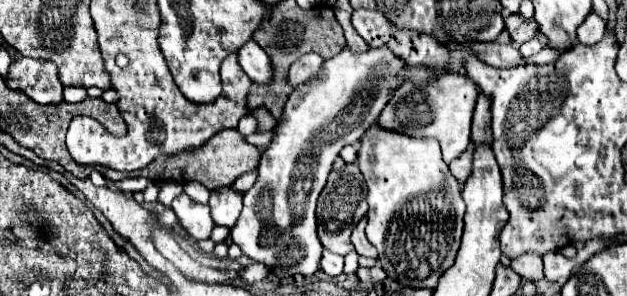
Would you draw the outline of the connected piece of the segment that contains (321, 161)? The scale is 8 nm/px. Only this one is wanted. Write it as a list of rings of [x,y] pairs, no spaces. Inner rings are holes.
[[[343,47],[343,51],[323,63],[315,77],[293,89],[275,129],[245,137],[248,143],[267,148],[257,165],[259,177],[243,195],[241,215],[231,229],[233,243],[237,243],[247,257],[271,269],[283,269],[277,271],[279,279],[291,279],[293,275],[307,277],[319,269],[323,245],[317,237],[317,197],[325,187],[339,151],[361,139],[365,129],[379,119],[391,95],[399,89],[399,71],[403,67],[405,61],[387,47],[365,53],[353,53],[349,47]]]

